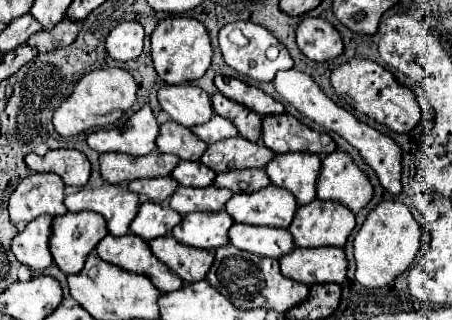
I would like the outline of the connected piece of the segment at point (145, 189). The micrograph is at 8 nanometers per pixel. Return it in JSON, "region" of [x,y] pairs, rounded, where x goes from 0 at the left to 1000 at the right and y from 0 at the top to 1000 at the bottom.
{"region":[[[378,550],[338,556],[338,563],[312,556],[312,563],[285,569],[290,600],[303,600],[303,606],[312,606],[338,631],[352,631],[352,638],[365,631],[392,594],[392,581],[396,581],[396,569],[387,569],[387,556],[378,556]]]}

